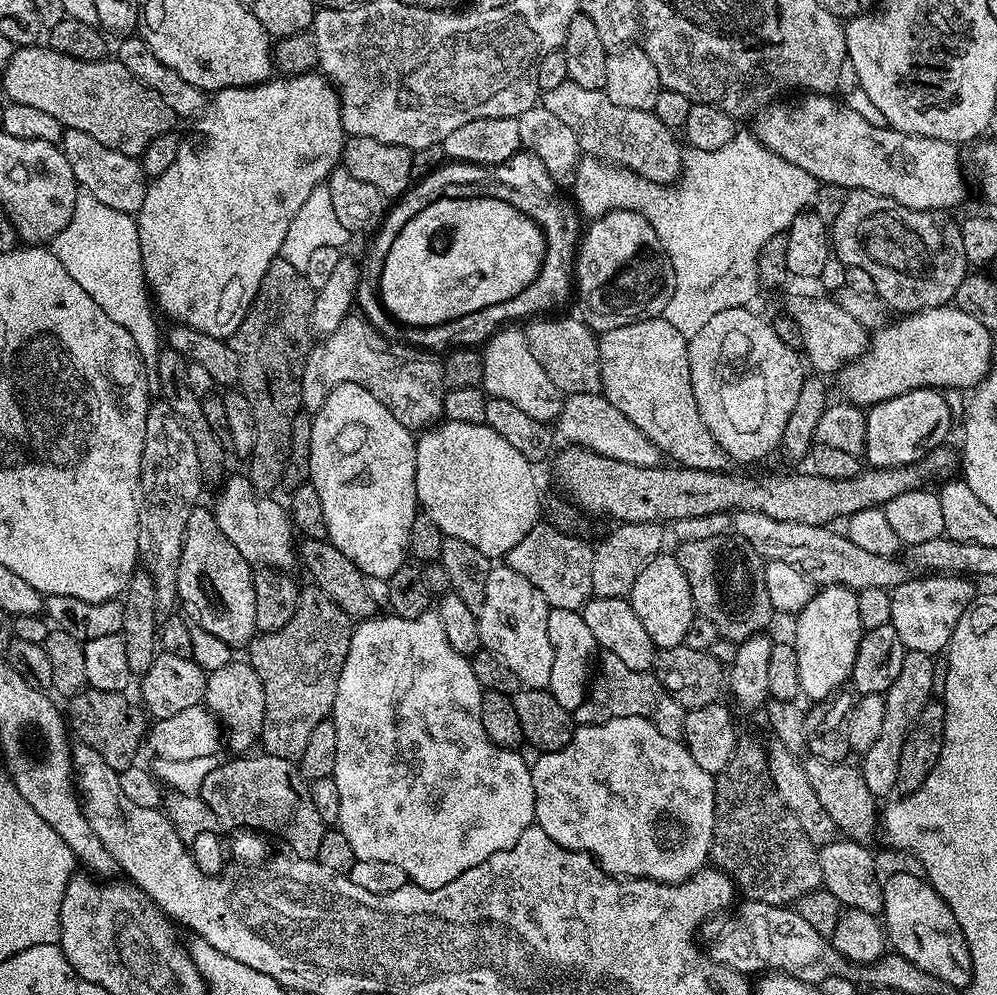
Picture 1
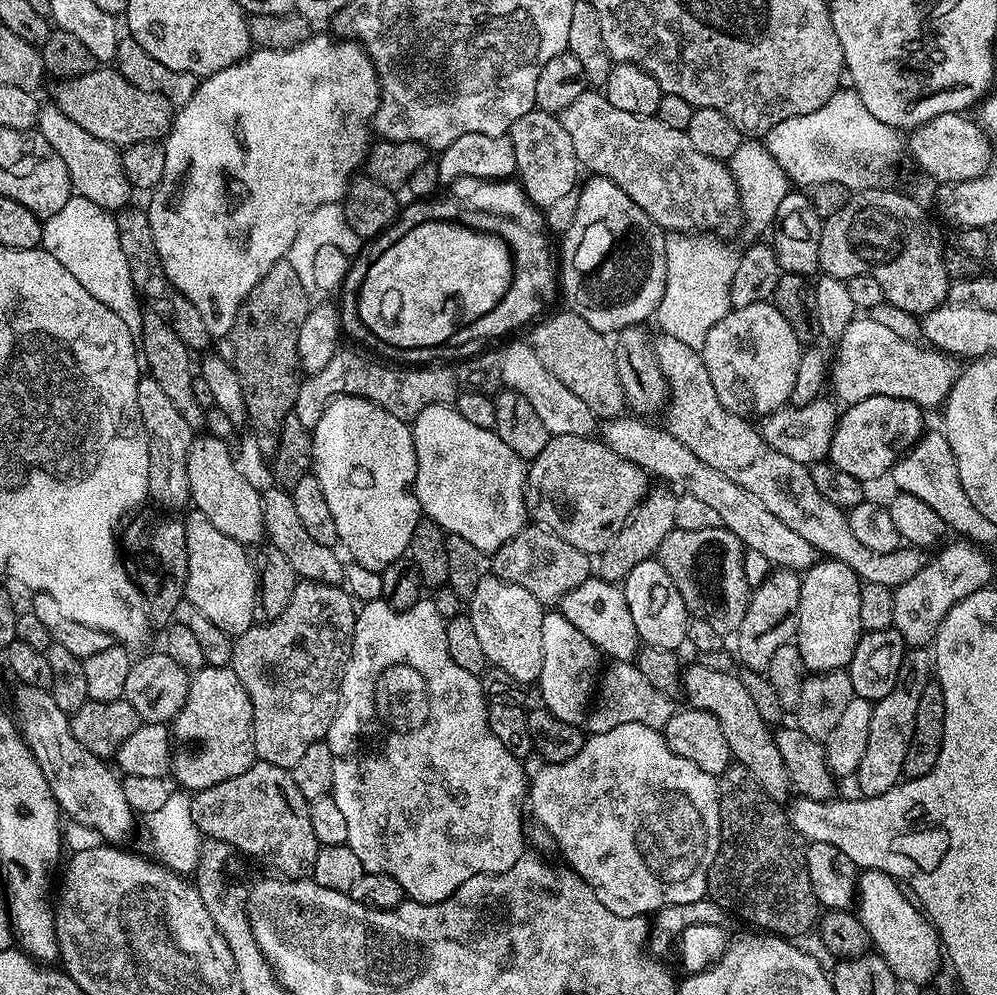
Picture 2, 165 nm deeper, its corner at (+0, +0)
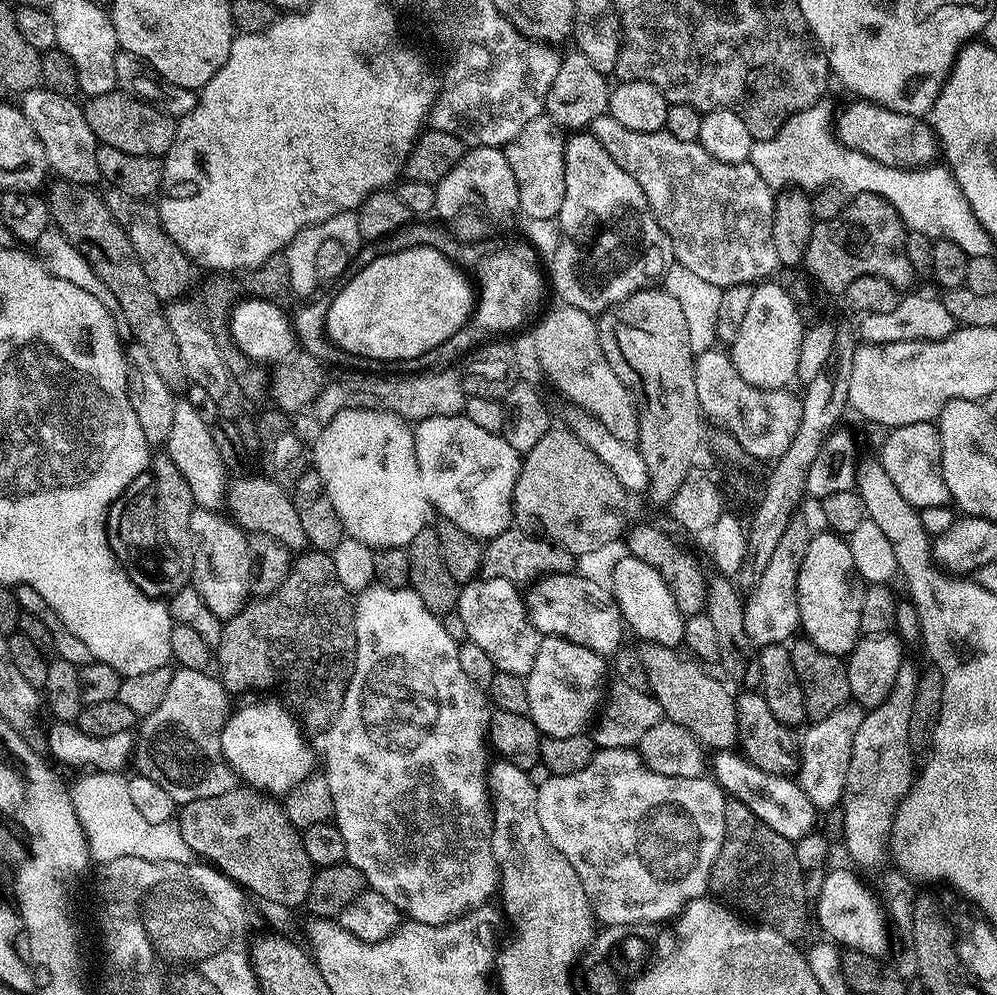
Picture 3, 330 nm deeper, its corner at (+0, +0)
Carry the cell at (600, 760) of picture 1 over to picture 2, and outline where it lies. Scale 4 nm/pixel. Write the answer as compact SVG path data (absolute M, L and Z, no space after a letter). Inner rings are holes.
M626 722L622 726L614 726L614 730L591 733L585 739L582 750L574 754L574 758L557 764L545 764L542 770L538 770L536 776L531 777L530 804L531 800L532 812L536 815L537 822L556 839L556 844L560 847L565 862L568 863L565 865L591 886L598 902L602 902L606 910L614 910L614 914L619 916L647 917L662 907L705 899L708 890L708 871L720 849L720 785L717 777L706 774L706 770L694 766L690 758L674 754L674 750L670 750L670 746L664 740L663 731L642 726L638 722Z

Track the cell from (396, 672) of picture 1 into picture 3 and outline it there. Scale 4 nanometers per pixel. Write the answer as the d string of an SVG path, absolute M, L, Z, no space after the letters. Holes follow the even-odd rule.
M373 583L355 597L356 610L356 669L348 683L346 698L338 714L328 725L324 736L324 769L322 775L329 782L333 799L333 817L336 829L346 842L346 860L362 873L367 887L390 898L394 906L408 920L423 924L449 924L465 912L483 908L488 900L497 895L500 874L492 853L492 806L488 791L488 769L490 752L486 747L490 701L485 689L474 686L462 671L458 662L460 645L446 634L441 617L426 610L422 598L410 586L406 588L387 588L384 584Z

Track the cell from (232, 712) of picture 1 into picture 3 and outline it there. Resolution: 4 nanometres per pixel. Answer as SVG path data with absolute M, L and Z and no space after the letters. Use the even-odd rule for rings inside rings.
M177 667L170 678L170 687L166 689L166 698L162 698L158 710L139 721L131 755L134 764L136 760L135 771L150 778L150 782L158 782L158 786L162 786L162 790L166 790L166 794L170 794L170 798L174 798L177 805L183 806L198 798L214 798L237 787L238 777L232 767L224 761L220 741L224 722L230 715L228 696L229 689L225 688L211 671L199 672Z

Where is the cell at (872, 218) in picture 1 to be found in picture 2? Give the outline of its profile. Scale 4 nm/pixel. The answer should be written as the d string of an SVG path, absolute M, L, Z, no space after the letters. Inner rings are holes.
M868 188L865 192L852 192L846 206L823 221L818 242L820 272L845 282L858 274L870 274L870 278L876 279L882 286L884 299L889 305L893 304L898 311L919 317L939 308L948 299L950 281L944 265L946 244L940 241L939 230L932 225L931 218L924 213L918 201L892 191L888 188Z

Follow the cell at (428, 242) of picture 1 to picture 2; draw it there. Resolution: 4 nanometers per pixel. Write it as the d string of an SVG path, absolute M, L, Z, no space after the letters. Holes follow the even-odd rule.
M424 224L424 228L416 228L408 240L400 240L400 244L396 244L396 248L392 248L392 252L388 252L388 256L384 256L384 260L380 260L372 272L368 272L368 284L364 284L364 300L360 300L360 308L364 312L364 320L368 320L368 324L372 324L372 328L384 336L384 340L392 340L392 344L436 344L436 340L444 340L444 336L448 336L449 330L456 328L456 324L464 324L464 320L472 320L472 316L482 318L482 314L494 310L511 281L512 254L506 246L496 244L496 240L484 240L484 236L472 236L472 232L464 232L460 228L447 228L445 224Z

